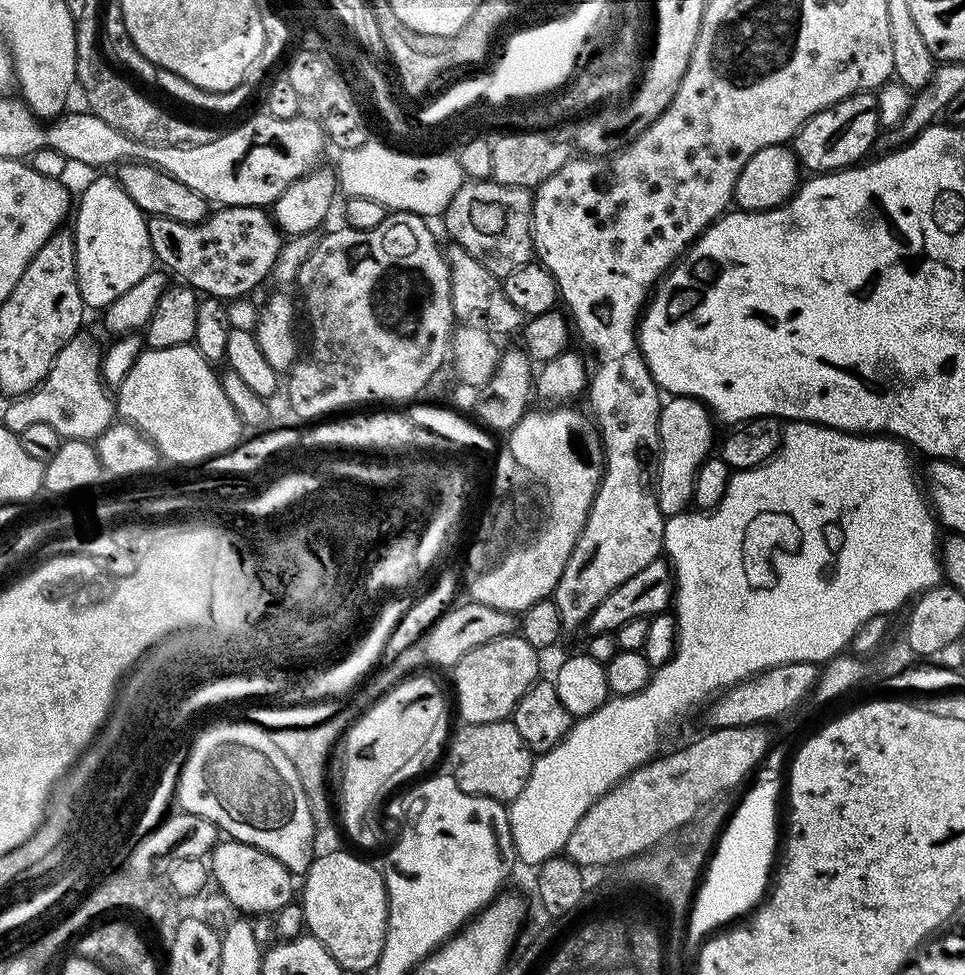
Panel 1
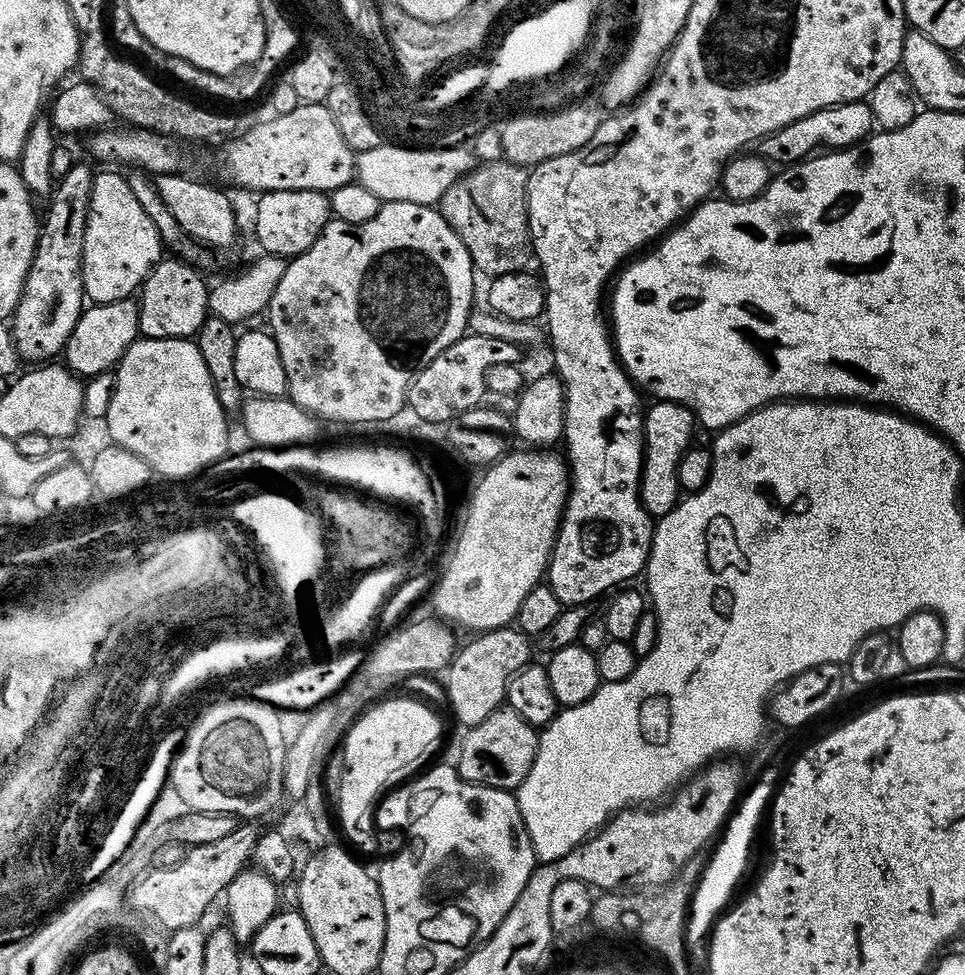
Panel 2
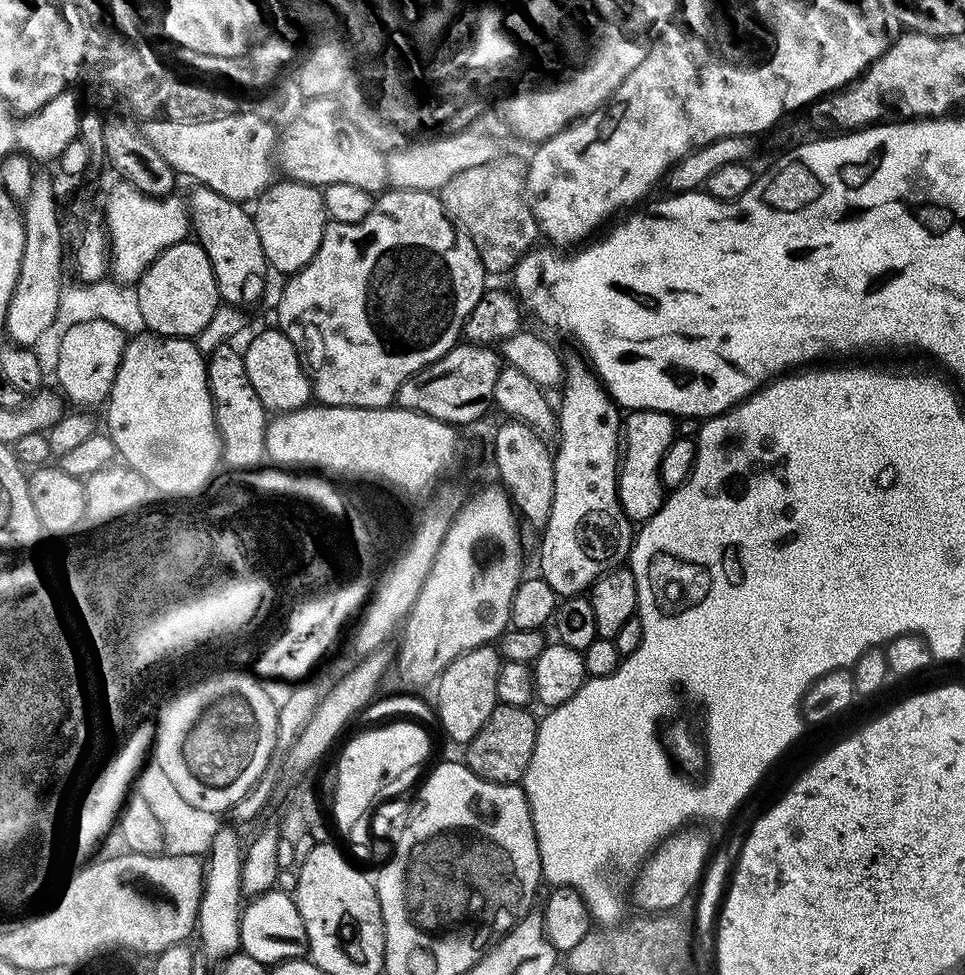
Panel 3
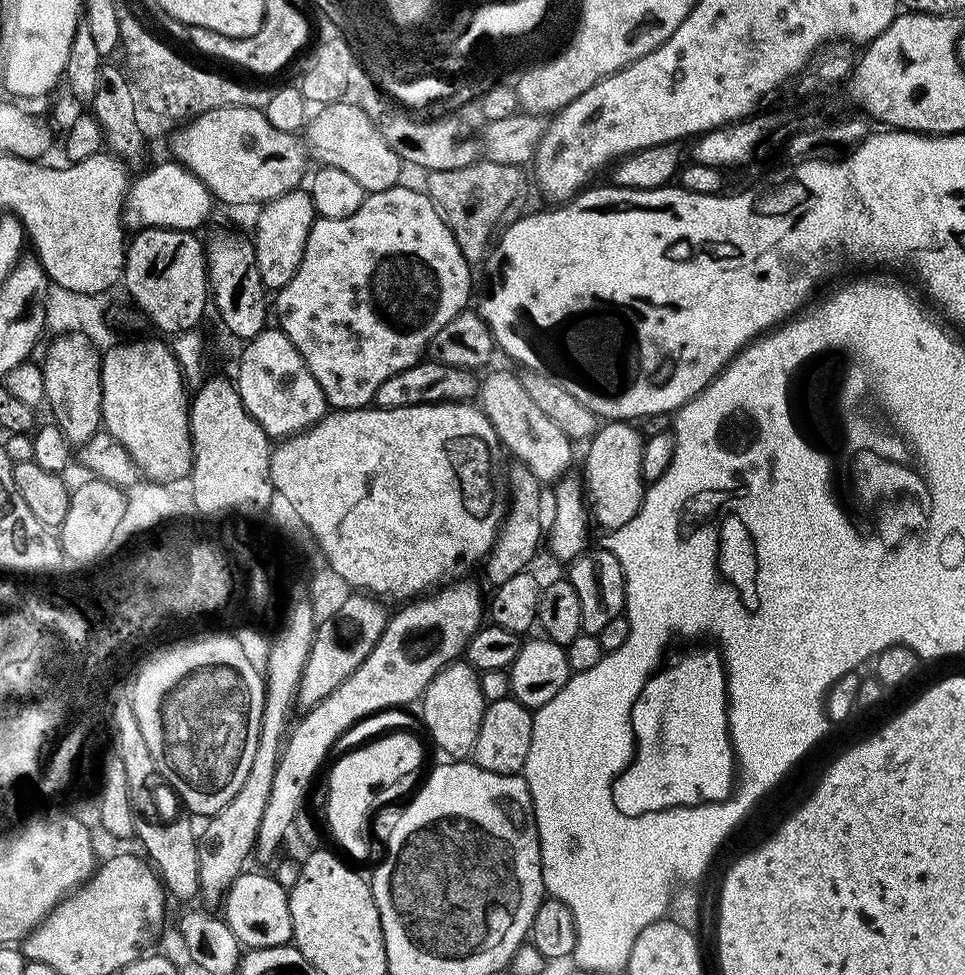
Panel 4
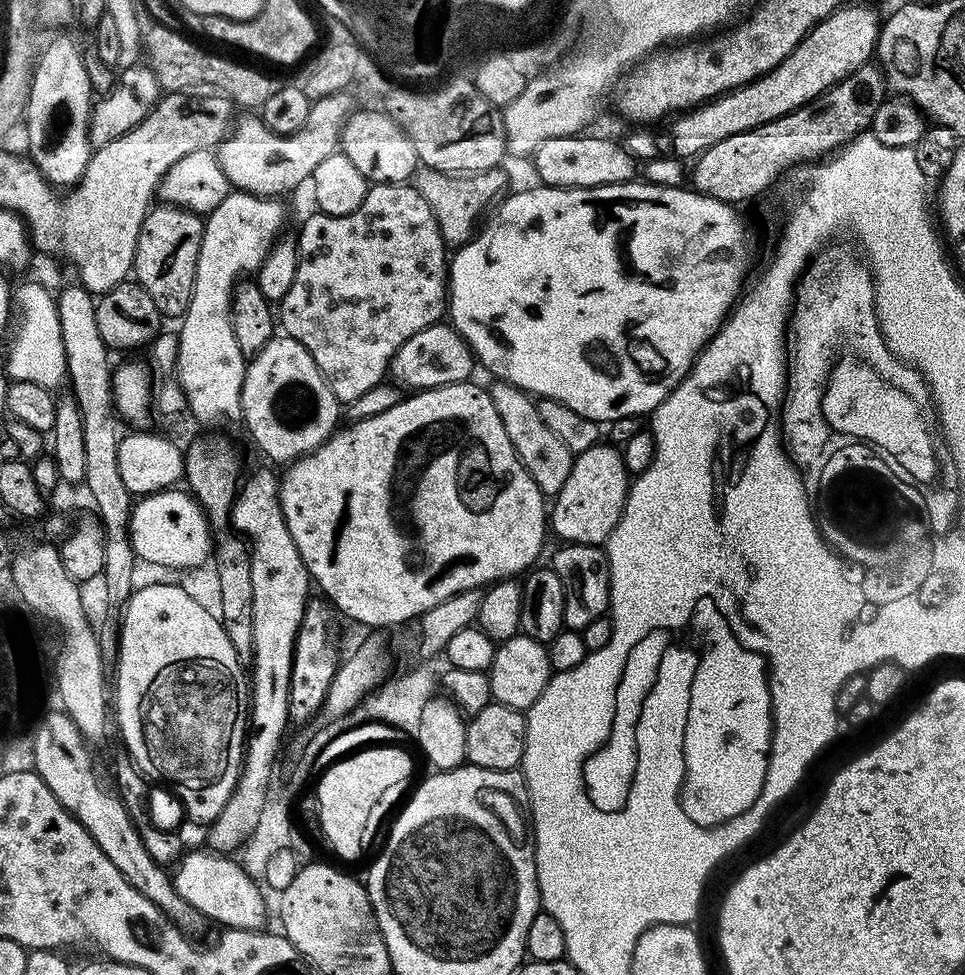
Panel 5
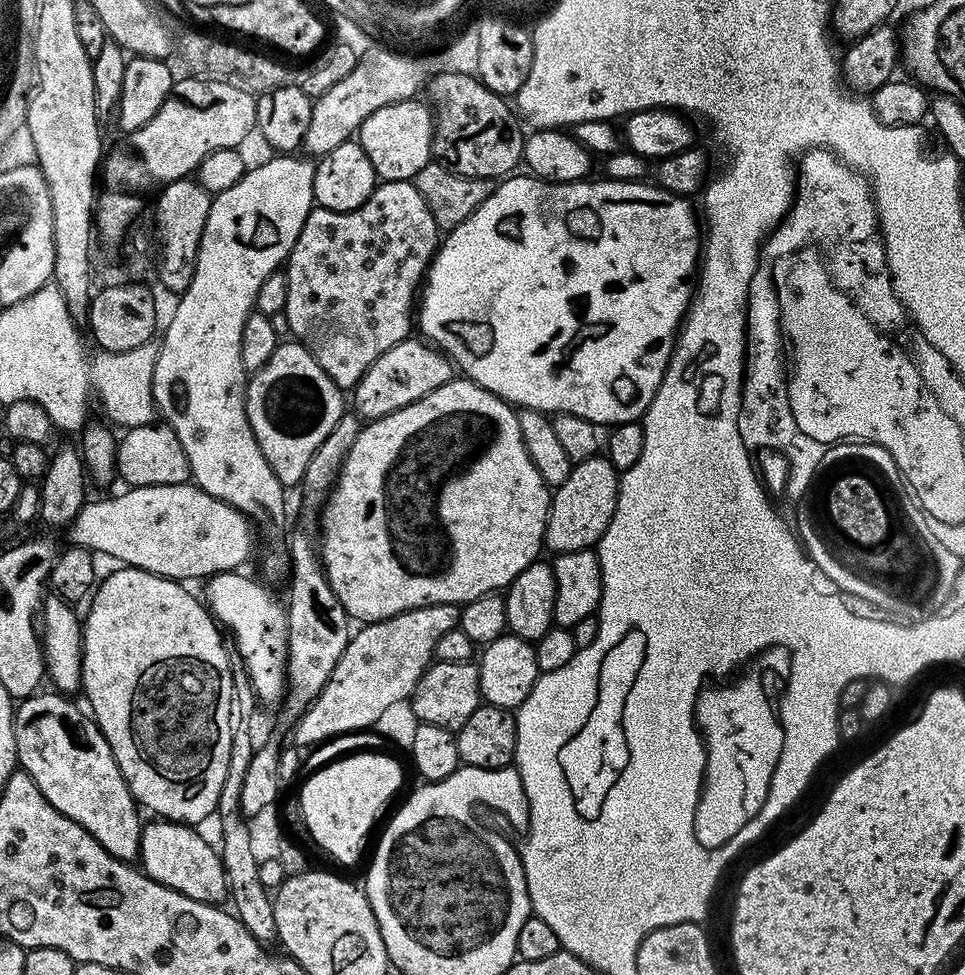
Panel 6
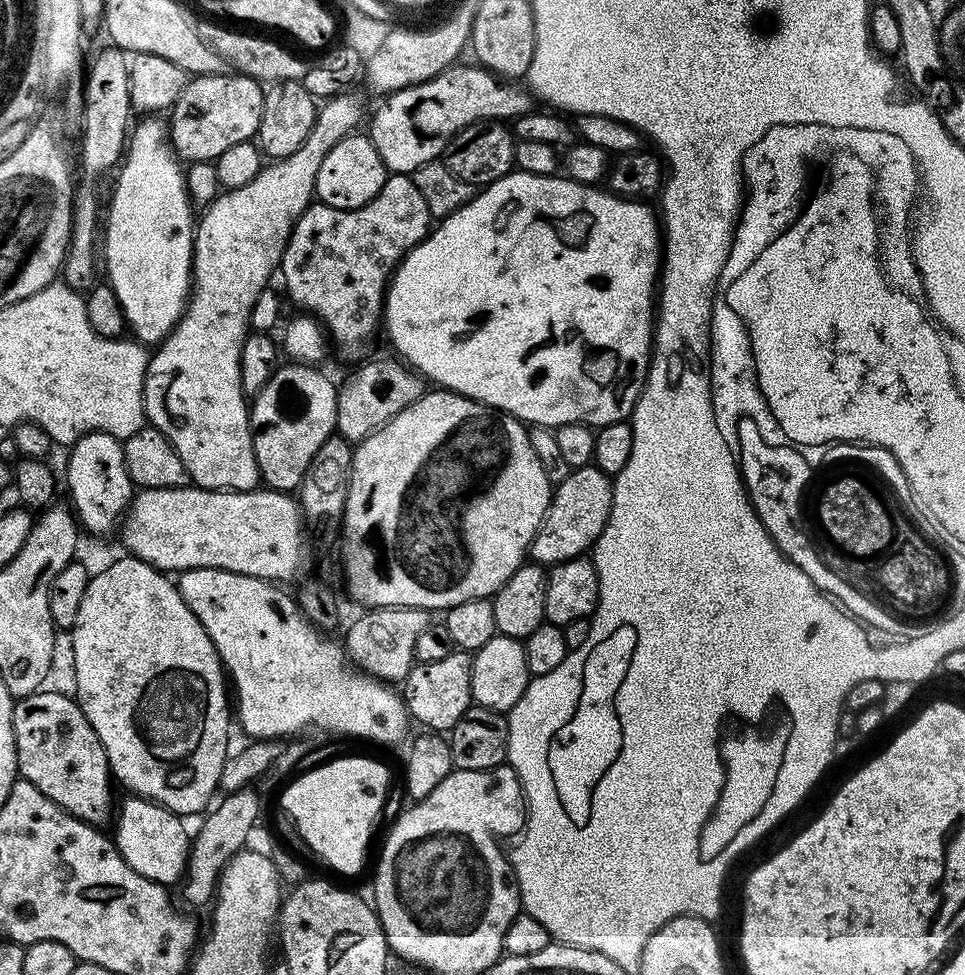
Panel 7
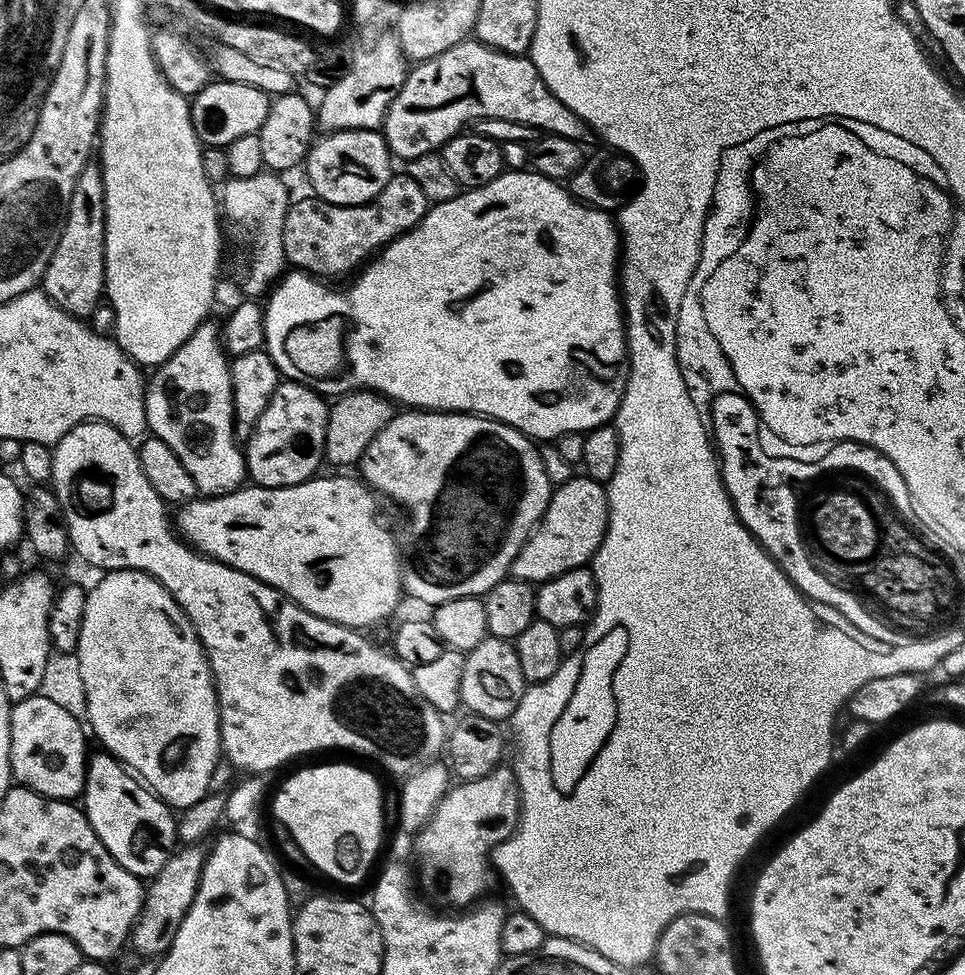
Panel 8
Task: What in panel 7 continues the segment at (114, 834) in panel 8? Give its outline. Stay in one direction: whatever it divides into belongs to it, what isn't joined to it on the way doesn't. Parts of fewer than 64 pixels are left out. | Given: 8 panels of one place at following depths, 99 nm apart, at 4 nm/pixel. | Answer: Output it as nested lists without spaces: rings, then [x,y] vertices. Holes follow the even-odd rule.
[[[129,795],[127,797],[128,800],[124,800],[121,802],[119,801],[118,804],[118,811],[115,813],[114,816],[114,824],[116,820],[116,836],[114,835],[114,847],[117,852],[119,852],[121,858],[125,860],[125,862],[128,863],[131,868],[133,868],[134,871],[136,871],[138,874],[142,874],[146,878],[150,878],[155,884],[162,884],[165,886],[172,886],[172,883],[179,881],[181,877],[183,877],[187,866],[188,866],[188,850],[190,847],[190,836],[189,833],[184,833],[184,828],[180,823],[182,823],[181,817],[177,815],[177,813],[172,812],[168,808],[164,808],[158,803],[155,803],[150,800],[145,800],[143,796],[134,796],[134,795]]]

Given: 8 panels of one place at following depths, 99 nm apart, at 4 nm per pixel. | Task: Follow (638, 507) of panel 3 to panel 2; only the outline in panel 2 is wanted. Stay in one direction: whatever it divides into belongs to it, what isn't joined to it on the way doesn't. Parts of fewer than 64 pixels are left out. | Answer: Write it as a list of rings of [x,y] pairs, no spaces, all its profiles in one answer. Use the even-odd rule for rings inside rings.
[[[656,400],[653,405],[644,413],[644,469],[640,471],[640,501],[649,516],[659,518],[681,499],[678,462],[693,443],[694,413],[686,405],[675,404],[672,400]]]

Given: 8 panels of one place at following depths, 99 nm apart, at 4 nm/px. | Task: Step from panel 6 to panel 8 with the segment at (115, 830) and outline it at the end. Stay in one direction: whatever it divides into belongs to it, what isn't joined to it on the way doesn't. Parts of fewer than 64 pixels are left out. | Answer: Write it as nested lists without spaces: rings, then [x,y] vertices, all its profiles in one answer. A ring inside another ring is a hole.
[[[39,694],[15,701],[11,709],[10,766],[13,781],[47,796],[49,800],[75,801],[84,790],[90,755],[89,737],[81,717],[62,710],[57,703]]]

